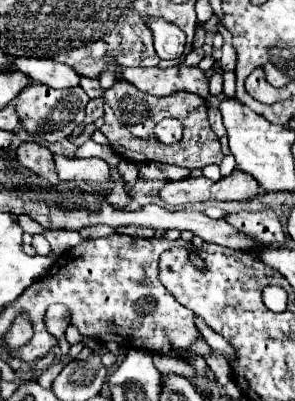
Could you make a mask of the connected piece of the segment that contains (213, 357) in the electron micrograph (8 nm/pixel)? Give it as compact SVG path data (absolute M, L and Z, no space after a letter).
M210 351L208 355L204 355L204 359L206 359L208 367L216 373L216 379L218 379L218 383L220 383L220 385L226 385L226 383L230 383L230 381L232 381L230 365L228 365L228 361L226 361L220 353Z

